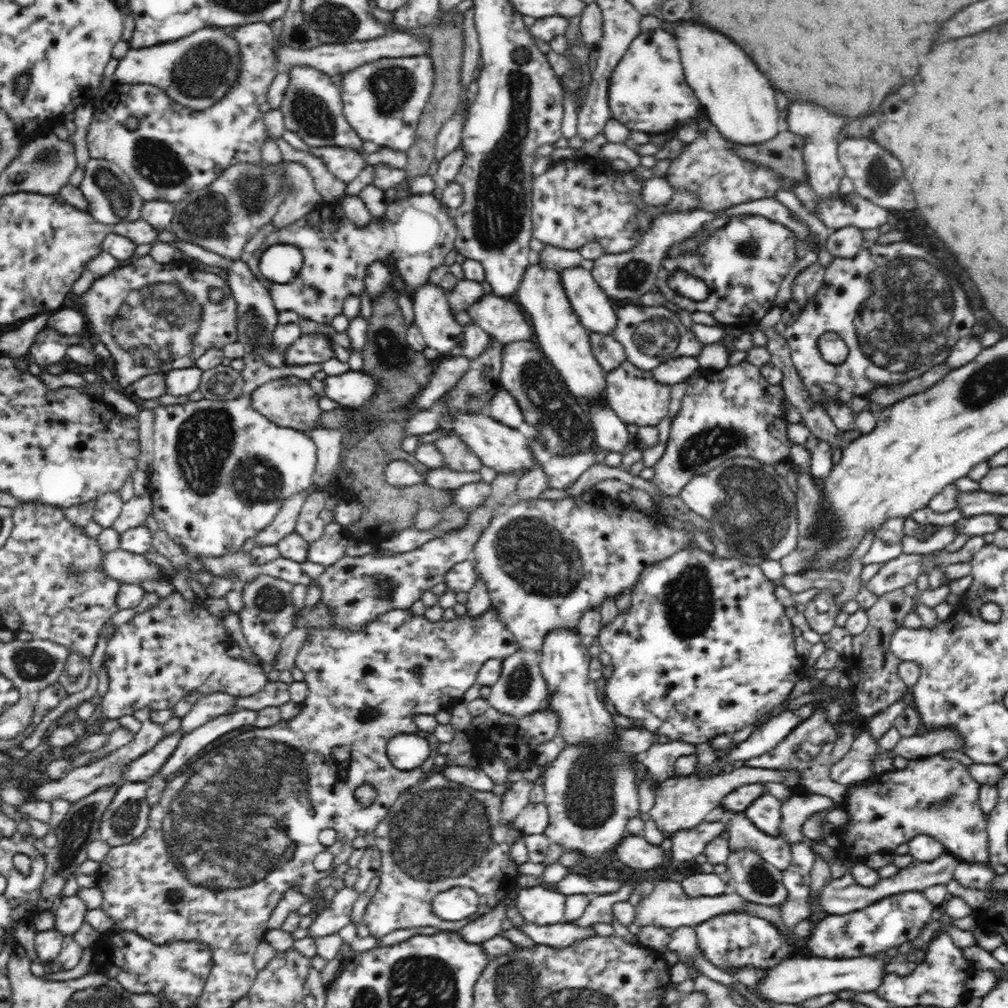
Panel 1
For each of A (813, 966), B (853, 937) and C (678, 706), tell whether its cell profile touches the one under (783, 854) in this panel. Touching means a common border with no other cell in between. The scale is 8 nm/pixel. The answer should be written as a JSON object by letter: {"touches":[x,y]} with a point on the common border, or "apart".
{"A":"apart","B":"apart","C":"apart"}

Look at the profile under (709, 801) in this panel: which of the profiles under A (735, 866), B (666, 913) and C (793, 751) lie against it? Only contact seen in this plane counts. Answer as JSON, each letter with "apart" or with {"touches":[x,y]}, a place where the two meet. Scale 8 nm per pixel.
{"A":"apart","B":"apart","C":{"touches":[777,769]}}

